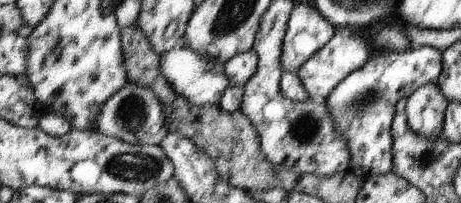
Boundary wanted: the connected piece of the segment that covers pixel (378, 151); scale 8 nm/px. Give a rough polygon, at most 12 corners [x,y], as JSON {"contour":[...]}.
{"contour":[[443,51],[377,52],[325,100],[349,171],[392,170],[397,104],[437,83]]}

